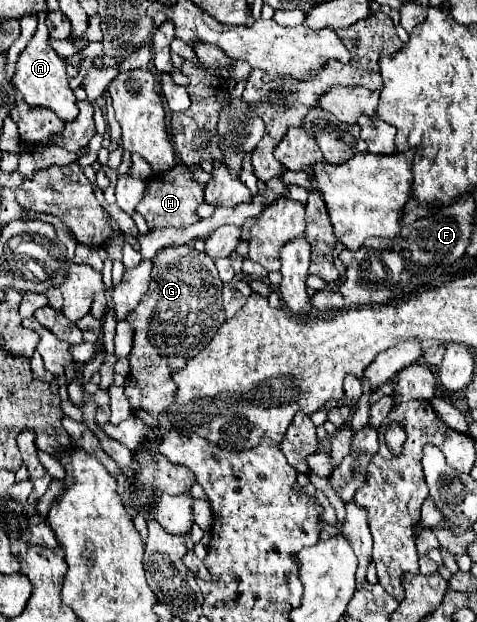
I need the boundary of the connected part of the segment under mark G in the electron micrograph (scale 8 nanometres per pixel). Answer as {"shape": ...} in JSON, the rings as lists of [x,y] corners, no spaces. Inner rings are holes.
{"shape":[[[189,245],[165,247],[153,257],[149,289],[127,315],[127,321],[133,327],[133,349],[127,357],[131,373],[125,395],[129,399],[131,413],[147,425],[155,427],[159,413],[175,401],[177,387],[171,373],[185,367],[185,363],[195,357],[225,323],[221,285],[213,259]]]}

